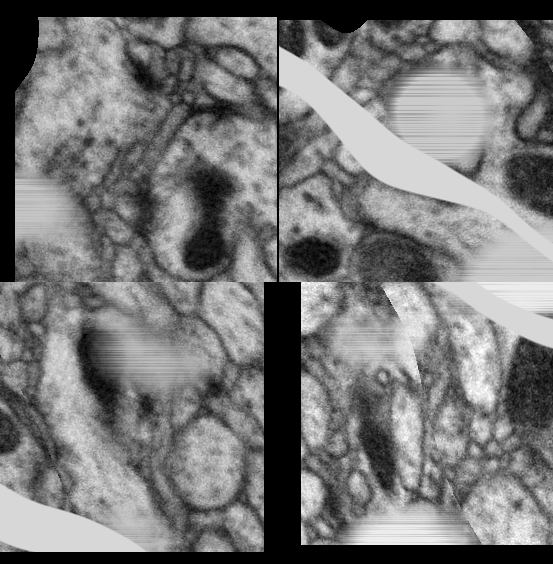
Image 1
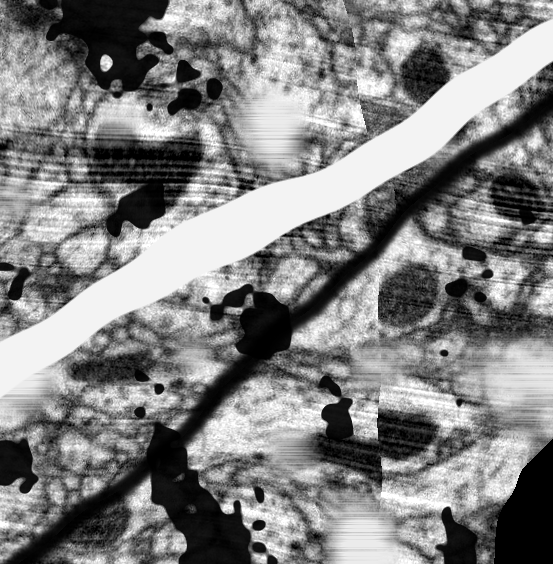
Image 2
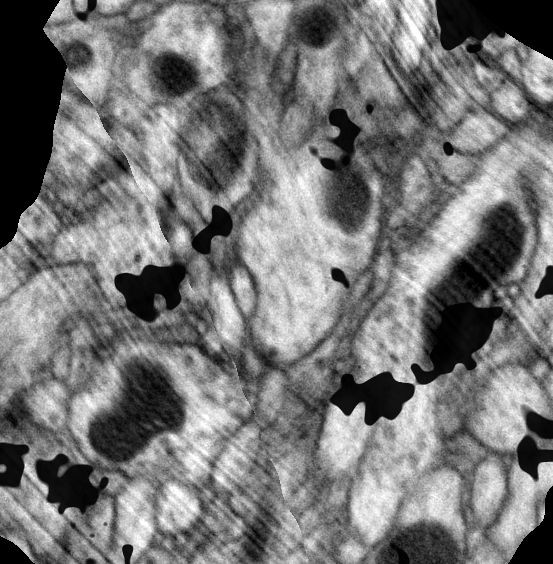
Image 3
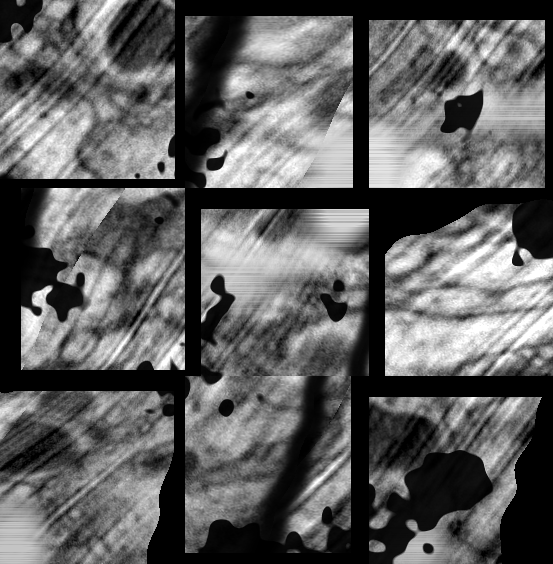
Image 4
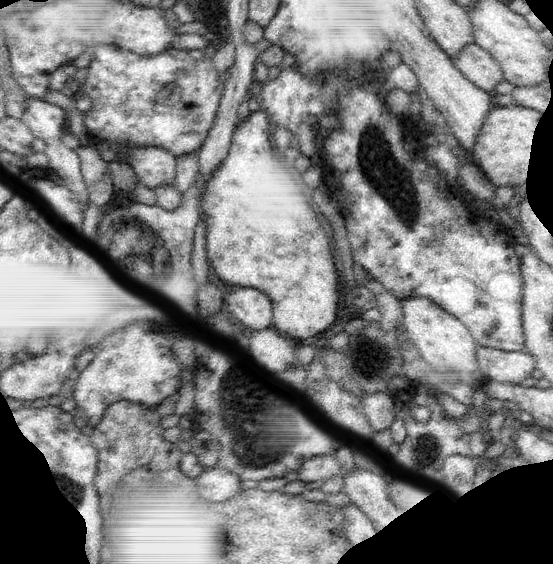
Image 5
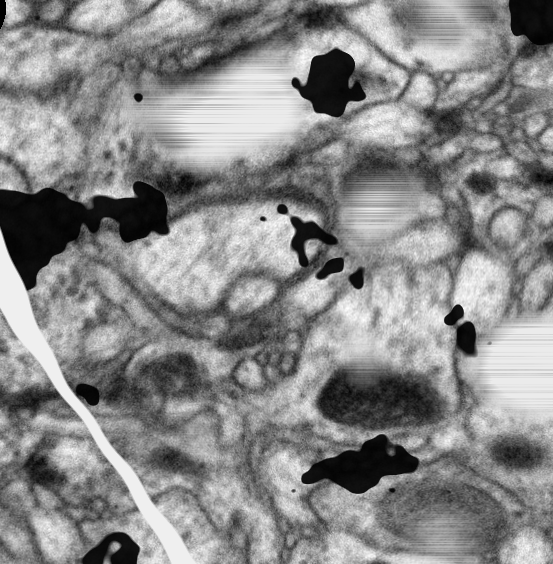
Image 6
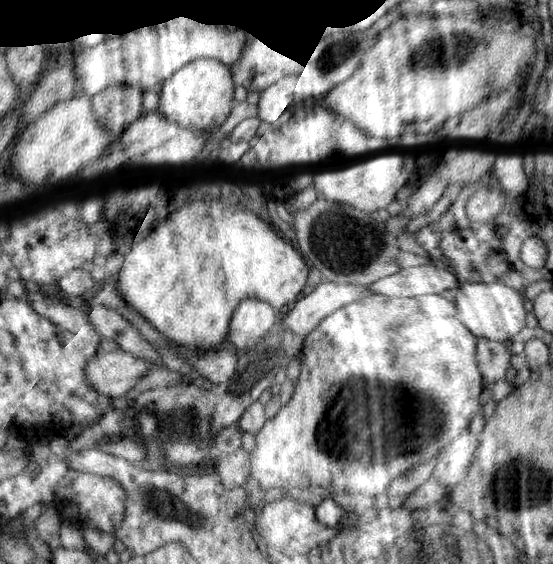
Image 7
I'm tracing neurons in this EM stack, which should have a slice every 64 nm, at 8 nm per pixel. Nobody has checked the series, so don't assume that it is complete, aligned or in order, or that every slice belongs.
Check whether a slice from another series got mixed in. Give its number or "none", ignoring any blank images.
none

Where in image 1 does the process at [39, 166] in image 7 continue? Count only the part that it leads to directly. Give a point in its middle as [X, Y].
[178, 282]

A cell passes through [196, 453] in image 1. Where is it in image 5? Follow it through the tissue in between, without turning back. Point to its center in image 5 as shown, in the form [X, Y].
[514, 147]

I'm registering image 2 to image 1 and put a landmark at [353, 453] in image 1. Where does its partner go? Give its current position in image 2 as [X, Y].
[126, 342]

